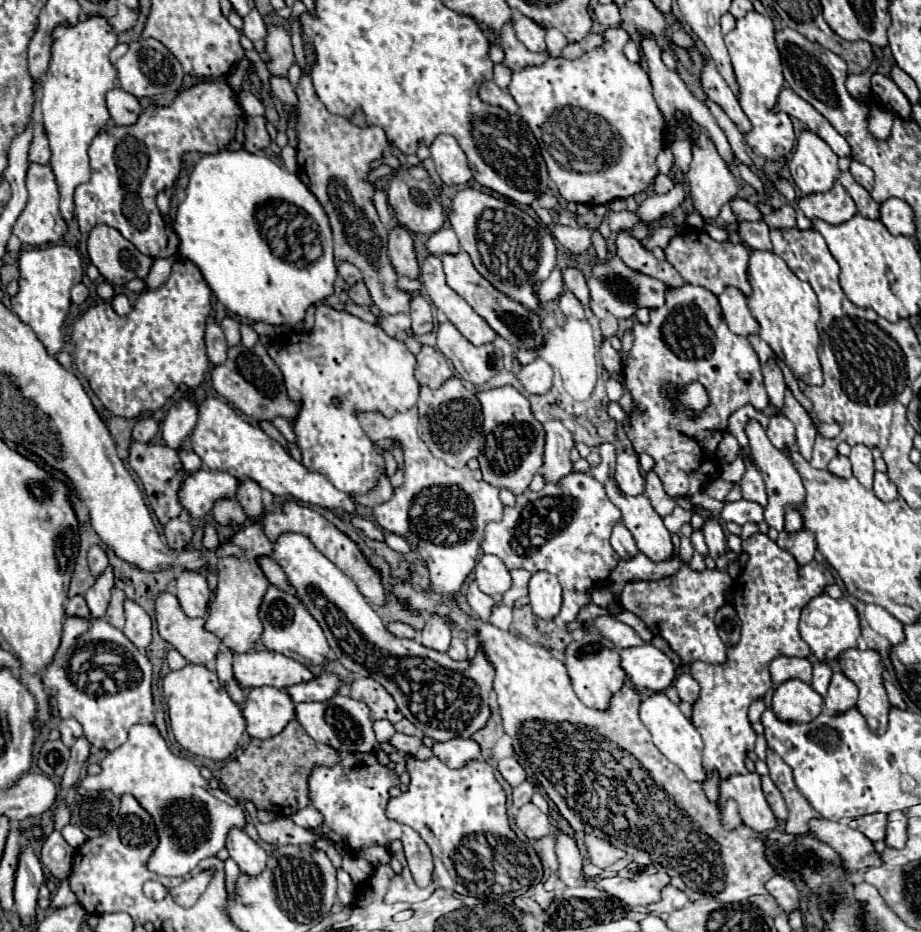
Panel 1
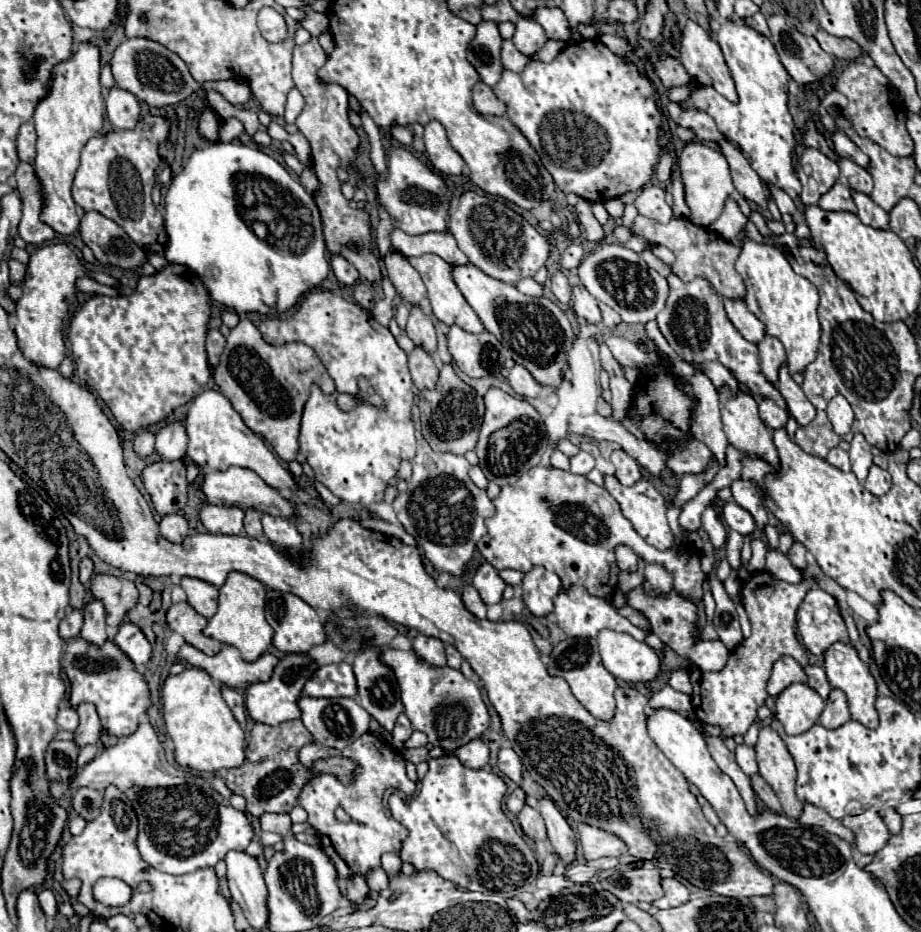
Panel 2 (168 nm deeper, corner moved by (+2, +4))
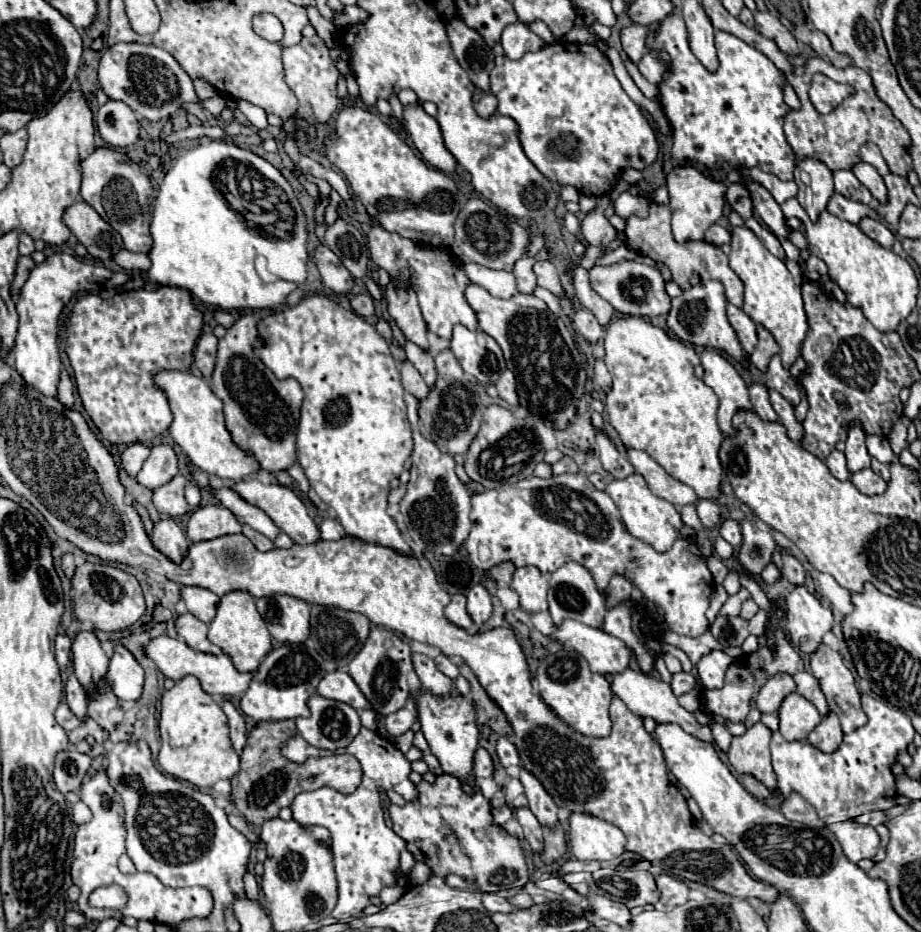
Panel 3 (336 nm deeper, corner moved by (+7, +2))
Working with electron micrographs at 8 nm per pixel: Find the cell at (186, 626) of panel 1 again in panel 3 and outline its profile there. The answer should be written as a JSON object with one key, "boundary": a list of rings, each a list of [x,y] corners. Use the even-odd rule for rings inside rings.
{"boundary":[[[191,613],[179,615],[175,621],[175,627],[177,627],[177,633],[183,637],[183,641],[191,649],[201,651],[201,653],[213,653],[213,655],[223,653],[217,645],[213,645],[207,639],[207,625],[203,621],[199,621],[195,615],[191,615]]]}

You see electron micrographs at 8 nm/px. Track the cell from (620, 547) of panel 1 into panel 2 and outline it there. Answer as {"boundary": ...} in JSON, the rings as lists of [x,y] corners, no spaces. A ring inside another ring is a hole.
{"boundary":[[[624,545],[616,547],[616,559],[618,559],[618,567],[622,571],[634,571],[636,569],[638,557],[636,557],[636,553],[630,547],[624,547]]]}

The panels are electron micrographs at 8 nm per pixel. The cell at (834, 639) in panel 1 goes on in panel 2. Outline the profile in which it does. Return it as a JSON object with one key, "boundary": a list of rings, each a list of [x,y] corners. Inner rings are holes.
{"boundary":[[[810,589],[798,607],[798,635],[804,647],[814,655],[822,655],[836,641],[850,641],[846,623],[836,611],[836,605],[838,601],[826,591]]]}

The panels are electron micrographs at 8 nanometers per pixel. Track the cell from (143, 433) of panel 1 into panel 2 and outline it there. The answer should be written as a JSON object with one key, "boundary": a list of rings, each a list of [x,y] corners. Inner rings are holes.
{"boundary":[[[140,431],[134,439],[134,451],[138,457],[148,457],[154,451],[154,435],[150,431]]]}

